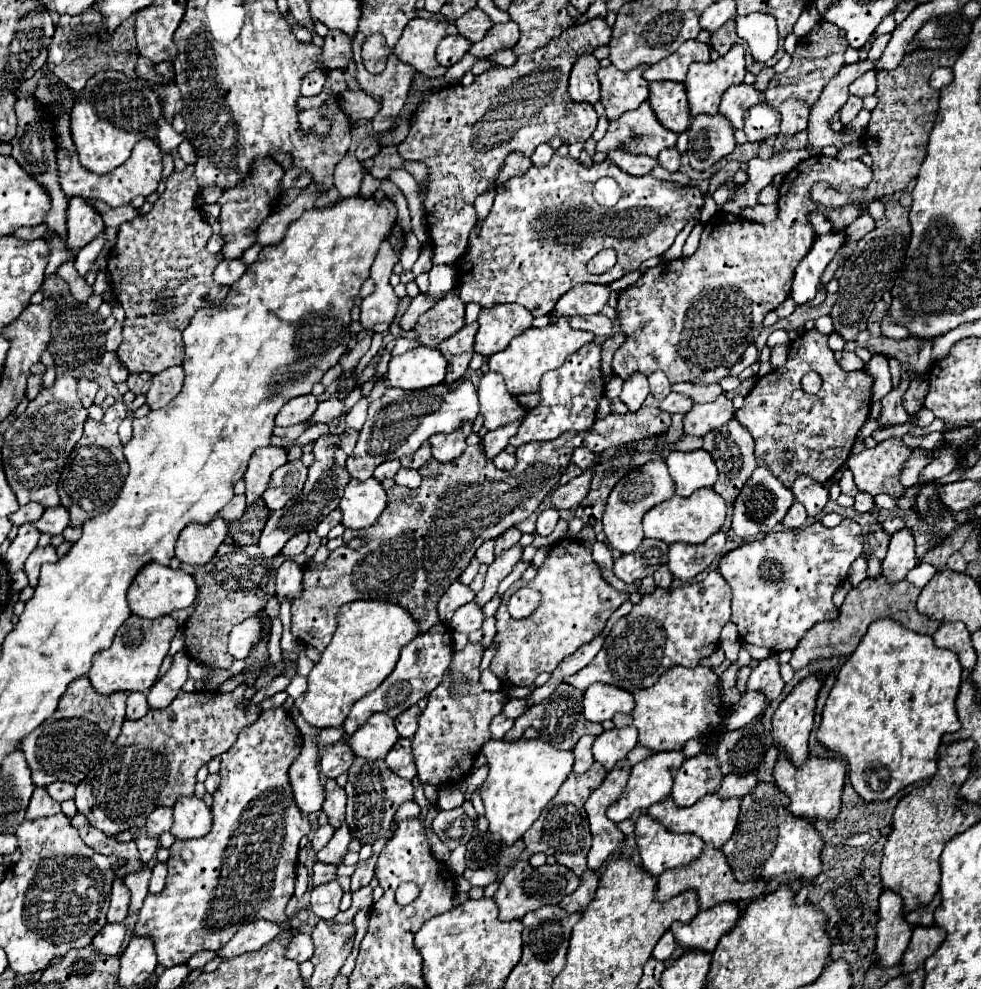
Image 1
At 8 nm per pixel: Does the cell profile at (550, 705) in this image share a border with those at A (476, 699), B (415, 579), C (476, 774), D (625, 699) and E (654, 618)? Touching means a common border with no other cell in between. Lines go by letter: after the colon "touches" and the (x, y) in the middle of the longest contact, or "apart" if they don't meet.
A: apart
B: apart
C: apart
D: touches (584, 715)
E: touches (573, 686)

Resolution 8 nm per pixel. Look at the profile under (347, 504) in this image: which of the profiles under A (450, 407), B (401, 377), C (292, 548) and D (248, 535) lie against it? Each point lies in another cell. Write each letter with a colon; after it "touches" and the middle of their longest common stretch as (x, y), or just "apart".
A: touches (362, 481)
B: apart
C: apart
D: apart

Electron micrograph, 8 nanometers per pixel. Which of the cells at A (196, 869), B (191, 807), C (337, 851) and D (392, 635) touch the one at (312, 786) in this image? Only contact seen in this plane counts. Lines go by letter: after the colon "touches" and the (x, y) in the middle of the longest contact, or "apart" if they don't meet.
A: touches (295, 761)
B: apart
C: apart
D: touches (305, 719)

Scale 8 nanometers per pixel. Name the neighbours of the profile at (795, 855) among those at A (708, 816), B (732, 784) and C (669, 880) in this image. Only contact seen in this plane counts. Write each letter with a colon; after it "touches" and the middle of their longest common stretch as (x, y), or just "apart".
A: touches (735, 825)
B: touches (749, 791)
C: touches (734, 874)

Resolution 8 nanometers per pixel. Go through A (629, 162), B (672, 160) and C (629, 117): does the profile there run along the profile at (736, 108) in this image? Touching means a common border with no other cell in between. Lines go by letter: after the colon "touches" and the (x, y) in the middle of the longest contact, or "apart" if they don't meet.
A: apart
B: apart
C: apart

